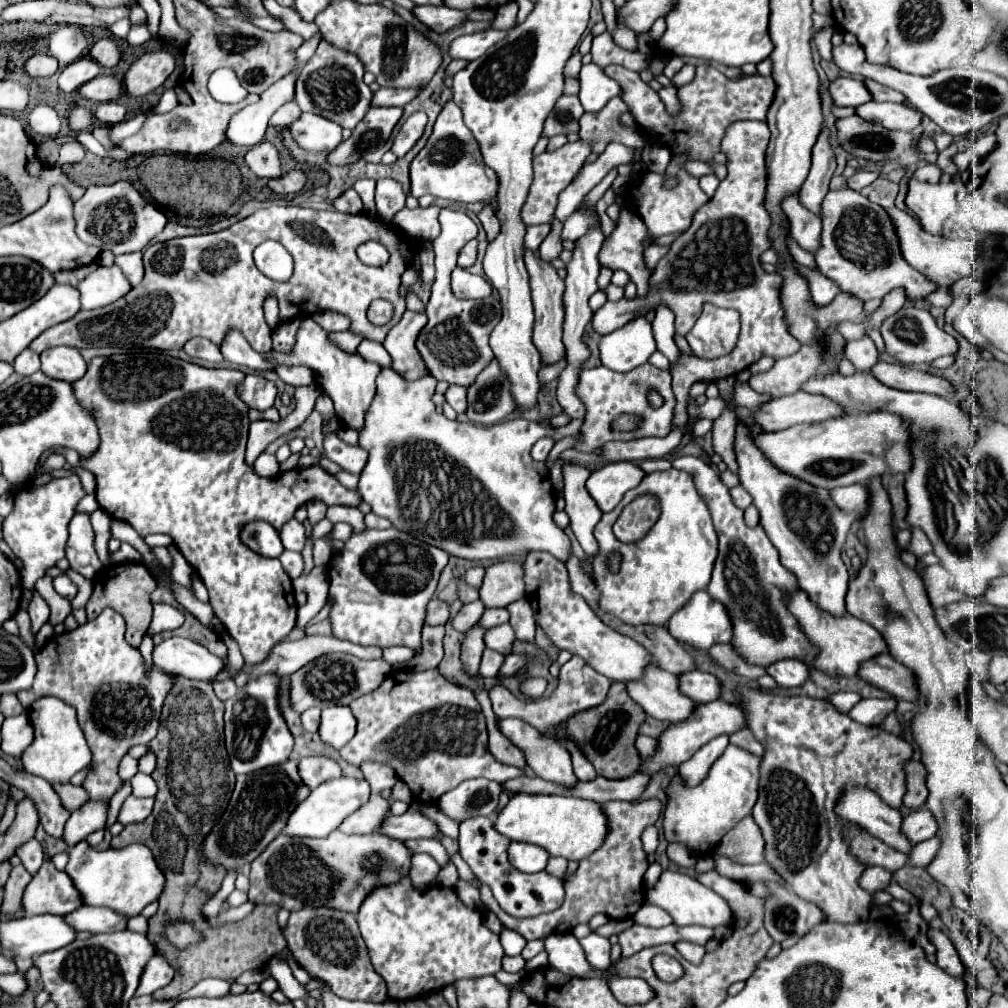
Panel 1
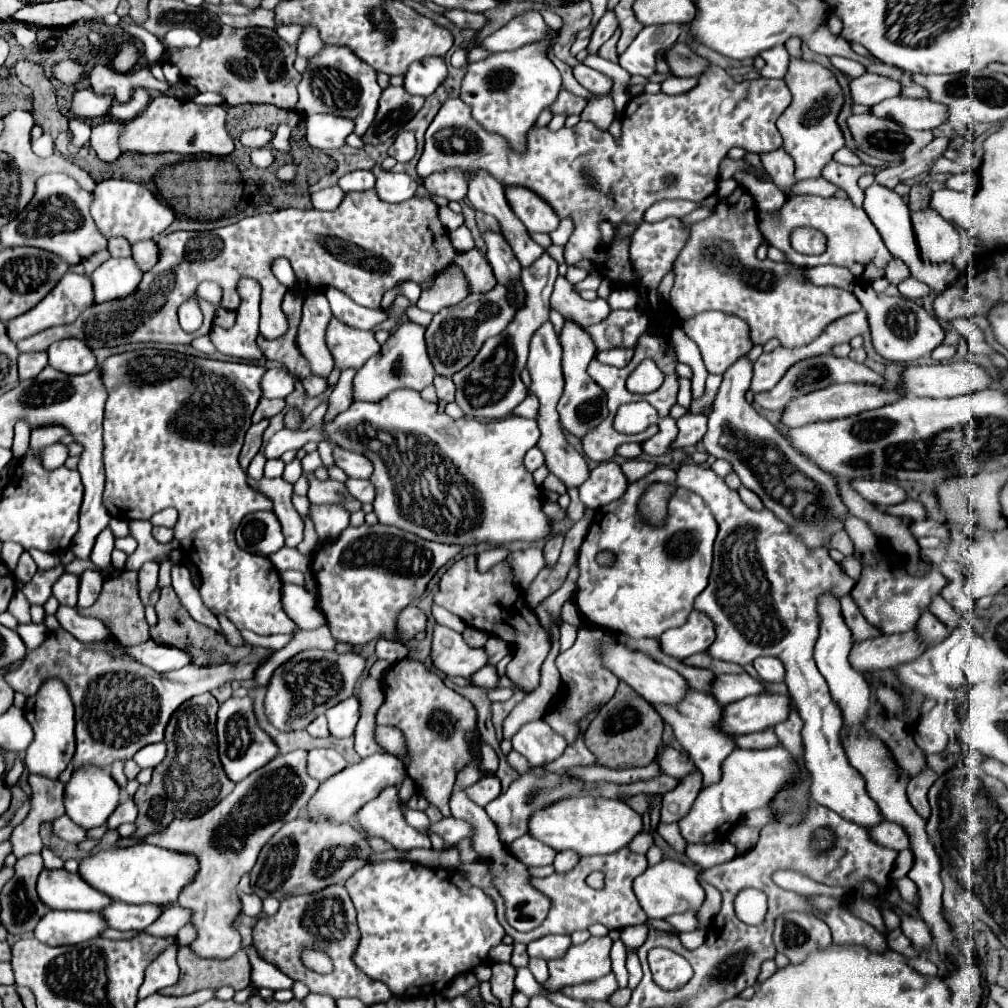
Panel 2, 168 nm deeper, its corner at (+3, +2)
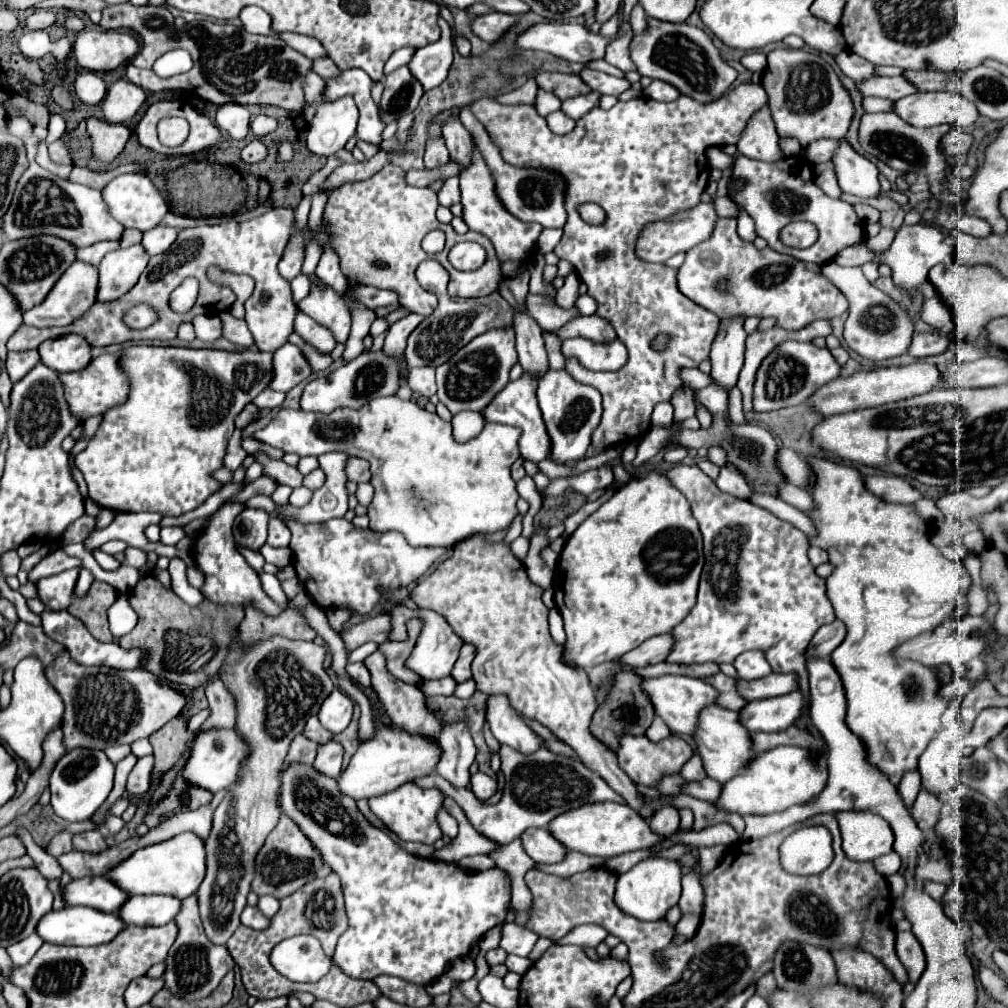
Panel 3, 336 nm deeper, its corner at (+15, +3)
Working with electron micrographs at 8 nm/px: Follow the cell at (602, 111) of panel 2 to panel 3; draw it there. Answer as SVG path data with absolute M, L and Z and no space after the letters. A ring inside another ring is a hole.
M589 93L589 95L579 95L579 97L571 97L565 99L561 103L561 111L571 115L571 119L581 119L587 111L591 111L595 107L595 103L599 103L599 93Z

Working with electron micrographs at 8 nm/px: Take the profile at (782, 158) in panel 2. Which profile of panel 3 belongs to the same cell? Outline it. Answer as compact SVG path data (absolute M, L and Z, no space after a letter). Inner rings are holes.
M767 105L749 119L749 125L741 133L741 141L737 143L737 151L761 161L777 161L783 157L779 149L779 135L775 131L773 119L769 117Z

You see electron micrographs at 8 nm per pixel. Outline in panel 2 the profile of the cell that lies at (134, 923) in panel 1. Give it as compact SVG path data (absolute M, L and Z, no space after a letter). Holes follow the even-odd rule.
M167 946L145 970L145 982L139 988L139 998L147 998L149 994L159 992L161 988L167 988L177 982L179 978L179 966L175 962L175 946Z

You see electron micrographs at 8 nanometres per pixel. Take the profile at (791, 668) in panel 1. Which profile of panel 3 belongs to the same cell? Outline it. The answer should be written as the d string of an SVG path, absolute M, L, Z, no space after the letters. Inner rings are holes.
M745 651L733 661L733 665L735 665L739 677L745 679L745 681L761 679L761 677L773 673L771 665L767 663L767 659L761 651Z

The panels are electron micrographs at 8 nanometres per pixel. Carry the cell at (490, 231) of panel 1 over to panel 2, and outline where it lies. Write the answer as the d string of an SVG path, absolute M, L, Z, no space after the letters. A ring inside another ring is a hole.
M487 230L487 232L483 232L483 240L485 240L485 246L487 246L487 260L493 268L493 274L497 278L497 282L503 284L503 286L509 286L515 280L519 302L521 302L521 298L523 298L523 288L519 284L521 266L519 266L517 258L513 256L513 250L505 242L505 238L501 238L499 232Z

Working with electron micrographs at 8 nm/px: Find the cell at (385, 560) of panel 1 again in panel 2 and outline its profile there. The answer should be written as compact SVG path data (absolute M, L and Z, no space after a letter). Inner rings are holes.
M375 524L375 526L347 526L335 542L323 544L313 558L313 574L319 584L319 608L325 616L325 624L331 634L339 642L347 644L367 644L371 640L391 640L397 642L397 618L403 608L407 608L413 600L417 600L435 572L447 564L453 556L457 556L461 546L449 546L439 542L423 540L415 534L399 530L395 526Z

